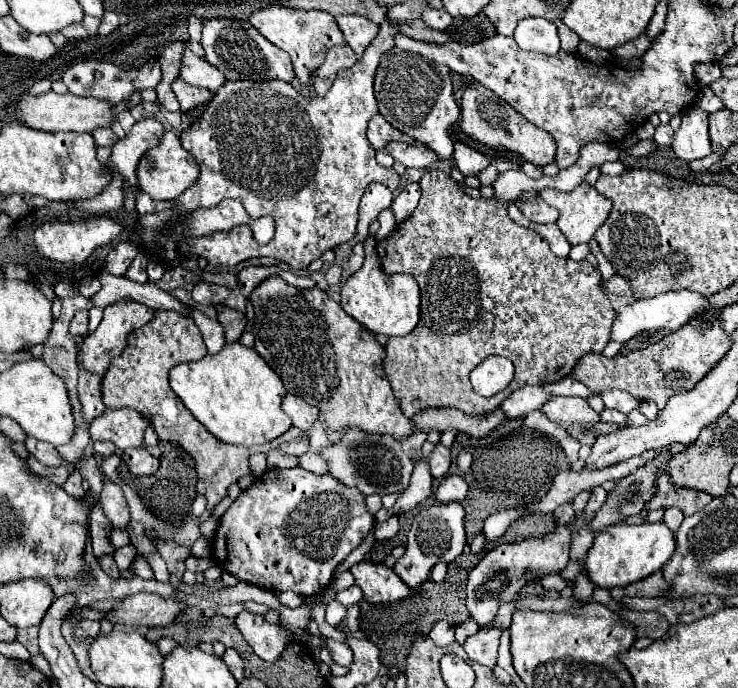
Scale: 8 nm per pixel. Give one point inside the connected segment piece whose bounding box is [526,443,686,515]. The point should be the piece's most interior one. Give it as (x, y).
(567, 484)

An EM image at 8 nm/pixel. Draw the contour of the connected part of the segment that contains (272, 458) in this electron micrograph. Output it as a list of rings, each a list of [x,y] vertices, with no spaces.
[[[270,449],[266,453],[266,461],[268,461],[268,467],[296,467],[298,465],[296,457],[286,455],[280,449]]]

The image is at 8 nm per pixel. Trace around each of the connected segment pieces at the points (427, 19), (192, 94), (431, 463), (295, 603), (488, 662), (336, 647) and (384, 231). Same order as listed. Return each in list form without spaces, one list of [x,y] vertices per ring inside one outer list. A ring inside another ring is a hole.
[[[426,9],[422,13],[422,21],[432,29],[446,29],[452,23],[452,17],[446,9]]]
[[[177,77],[172,83],[172,89],[178,97],[178,103],[180,103],[180,109],[182,111],[188,111],[200,103],[208,103],[212,99],[212,93],[208,89],[198,89],[198,87],[190,87],[188,83],[184,83],[179,77]]]
[[[440,441],[436,443],[436,447],[434,447],[434,451],[428,455],[428,467],[430,467],[430,473],[432,473],[432,477],[436,477],[436,479],[442,479],[442,477],[446,477],[446,473],[448,473],[448,469],[450,469],[450,449],[448,447],[444,447]]]
[[[286,591],[286,593],[274,593],[276,597],[278,597],[278,601],[282,603],[282,605],[286,605],[286,607],[300,607],[306,599],[302,599],[302,597],[298,597],[296,593],[290,593],[290,591]]]
[[[496,627],[488,631],[478,631],[466,639],[464,651],[468,653],[472,661],[494,669],[496,653],[498,653],[498,639],[500,639],[500,629]]]
[[[324,639],[324,643],[328,645],[330,649],[330,655],[332,659],[338,663],[338,665],[344,665],[344,667],[350,667],[352,665],[352,649],[344,643],[338,643],[334,639]]]
[[[384,209],[384,211],[378,215],[378,221],[380,221],[380,229],[376,231],[376,241],[388,237],[390,231],[396,227],[396,221],[394,221],[394,215],[392,215],[390,209]]]

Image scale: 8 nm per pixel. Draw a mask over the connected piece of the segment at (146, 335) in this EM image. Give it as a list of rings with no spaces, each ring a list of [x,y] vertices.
[[[156,311],[152,321],[144,327],[136,329],[128,337],[126,349],[114,359],[102,379],[104,391],[104,405],[110,409],[130,407],[144,415],[158,437],[162,441],[172,441],[184,447],[194,463],[196,463],[196,491],[206,497],[208,511],[212,513],[214,507],[228,495],[228,487],[236,483],[240,477],[252,475],[248,457],[248,447],[228,445],[216,439],[210,431],[204,429],[200,421],[184,407],[184,403],[176,397],[176,393],[168,385],[168,371],[186,361],[198,361],[206,355],[206,345],[202,341],[202,333],[190,317],[170,313],[170,311]]]

